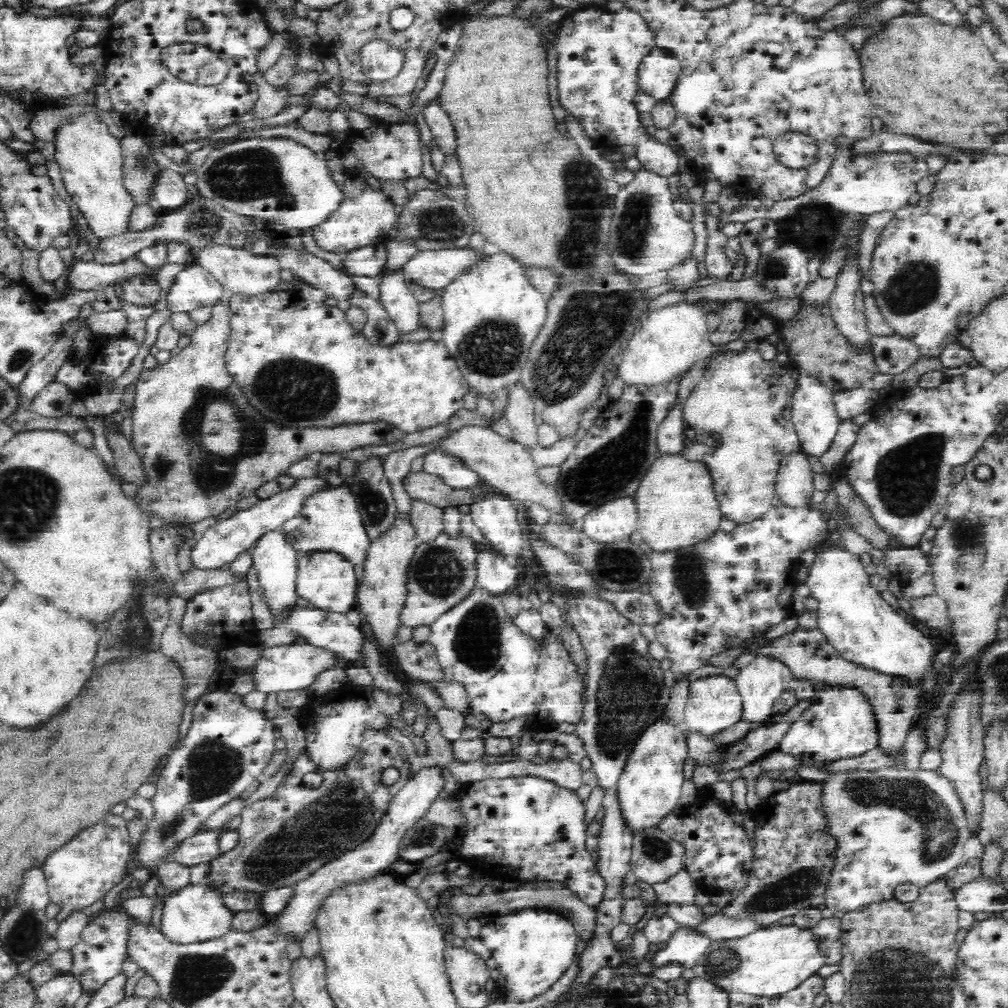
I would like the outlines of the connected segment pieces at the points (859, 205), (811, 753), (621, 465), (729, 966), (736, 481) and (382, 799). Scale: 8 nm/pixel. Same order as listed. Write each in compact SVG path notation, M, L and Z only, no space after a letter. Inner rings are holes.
M845 149L837 152L837 160L824 180L811 190L816 206L834 206L834 210L854 211L866 216L894 212L908 205L910 196L918 192L918 182L929 175L926 159L909 152L872 152L860 157L852 161Z
M824 683L814 689L804 712L788 726L778 744L778 750L791 754L797 762L815 765L821 761L836 761L860 756L880 745L880 726L868 693L854 683Z
M684 374L658 384L624 384L619 398L611 399L601 408L587 434L577 442L566 460L559 466L560 475L554 485L559 498L559 511L553 522L579 528L585 515L612 500L632 497L641 478L661 453L657 430L669 408L678 397Z
M794 923L757 928L736 940L714 942L692 967L696 976L704 976L725 991L736 989L757 997L783 995L804 980L818 974L828 957L823 950L820 935L812 930L799 929Z
M748 348L722 352L714 358L702 381L684 400L685 437L681 452L688 459L708 463L721 512L735 524L756 520L771 507L781 456L788 451L801 450L791 415L792 390L796 386L791 374L795 367L790 363L789 367L783 368L780 363L781 360L764 360L759 351Z
M364 728L356 752L344 764L337 767L320 768L320 763L316 763L305 749L294 758L292 768L285 774L272 796L256 800L242 808L241 824L236 830L239 834L236 848L221 854L216 861L210 862L212 866L208 877L222 883L219 891L236 888L255 892L258 895L308 878L328 862L336 860L342 854L354 850L372 838L374 830L386 816L392 798L396 796L401 785L411 777L410 774L412 774L412 764L408 758L408 750L398 740L388 736L385 729ZM389 766L400 770L400 778L396 784L386 786L381 782L380 777L381 772ZM314 771L322 775L323 782L316 789L306 789L302 784L302 777L307 772Z

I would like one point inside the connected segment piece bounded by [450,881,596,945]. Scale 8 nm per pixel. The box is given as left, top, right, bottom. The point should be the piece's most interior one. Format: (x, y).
(552, 895)

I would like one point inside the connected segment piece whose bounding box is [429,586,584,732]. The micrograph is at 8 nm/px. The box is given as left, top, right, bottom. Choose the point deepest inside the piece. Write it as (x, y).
(506, 675)

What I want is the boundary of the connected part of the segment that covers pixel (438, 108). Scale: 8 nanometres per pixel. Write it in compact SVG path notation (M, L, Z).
M433 98L422 110L422 120L433 133L433 139L440 146L442 152L454 153L456 149L456 138L453 122L447 110L443 108L439 98Z

